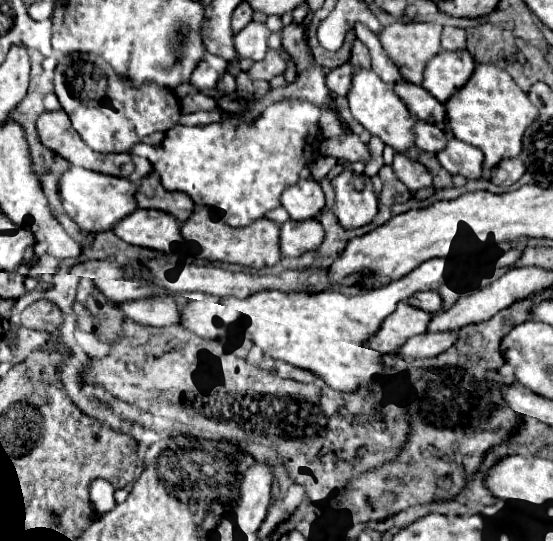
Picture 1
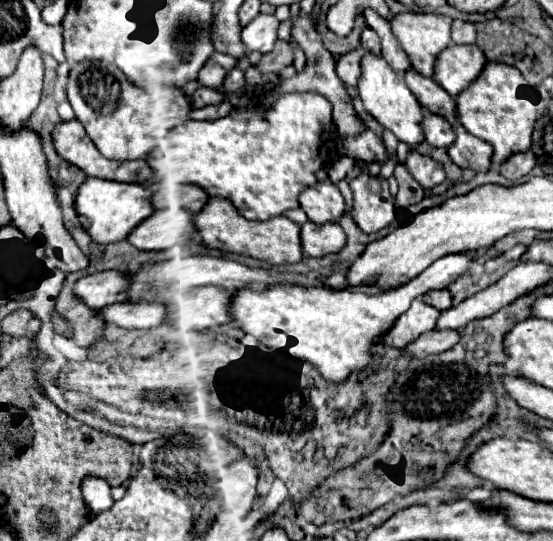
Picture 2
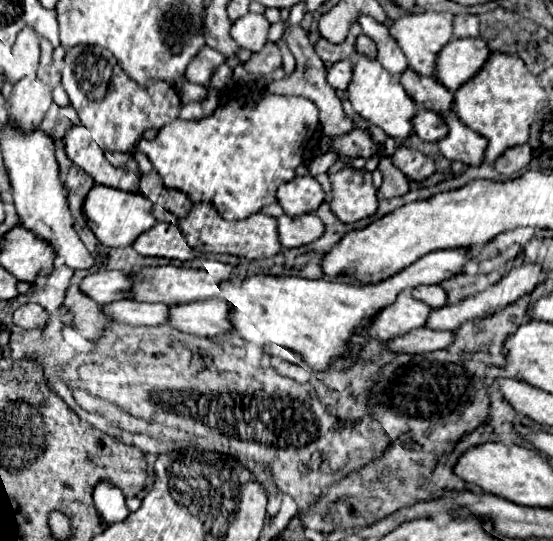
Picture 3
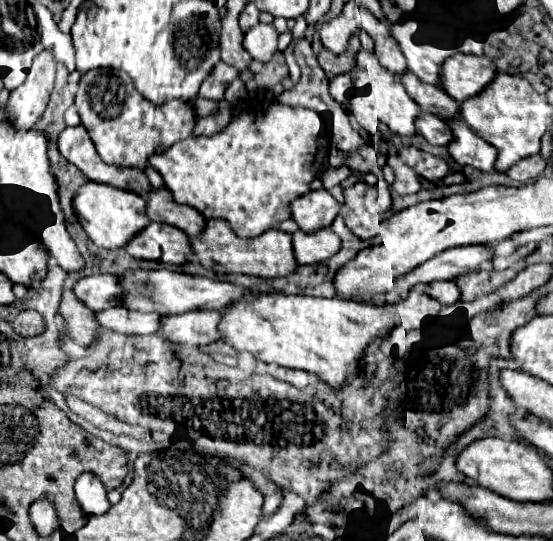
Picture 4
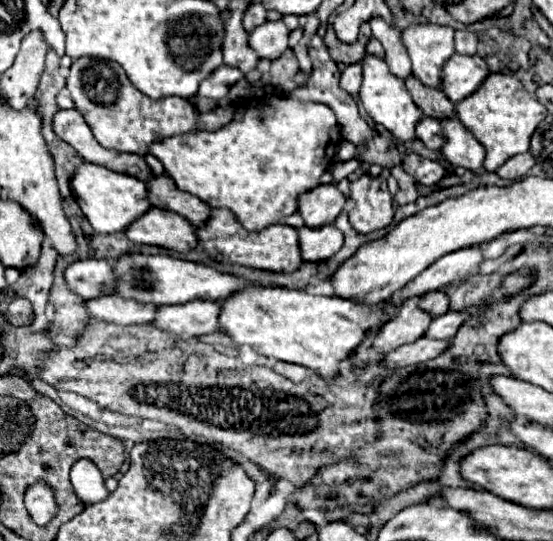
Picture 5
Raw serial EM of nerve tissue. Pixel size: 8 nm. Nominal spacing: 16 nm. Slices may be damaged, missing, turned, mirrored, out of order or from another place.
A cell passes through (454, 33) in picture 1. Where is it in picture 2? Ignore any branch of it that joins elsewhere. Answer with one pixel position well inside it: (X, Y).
(462, 32)

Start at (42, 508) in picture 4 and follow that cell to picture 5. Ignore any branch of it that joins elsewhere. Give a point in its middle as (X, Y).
(40, 500)

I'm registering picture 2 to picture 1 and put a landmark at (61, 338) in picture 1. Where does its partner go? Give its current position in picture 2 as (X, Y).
(41, 346)

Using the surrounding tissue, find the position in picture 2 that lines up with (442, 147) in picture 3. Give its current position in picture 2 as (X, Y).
(450, 152)

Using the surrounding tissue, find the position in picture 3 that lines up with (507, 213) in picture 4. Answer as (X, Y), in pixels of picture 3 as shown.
(492, 211)

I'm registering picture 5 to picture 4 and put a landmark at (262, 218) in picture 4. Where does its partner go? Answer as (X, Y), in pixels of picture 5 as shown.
(268, 212)

